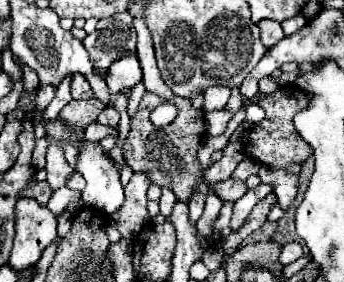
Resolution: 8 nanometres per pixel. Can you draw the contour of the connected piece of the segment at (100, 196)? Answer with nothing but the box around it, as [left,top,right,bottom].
[77,142,125,216]

